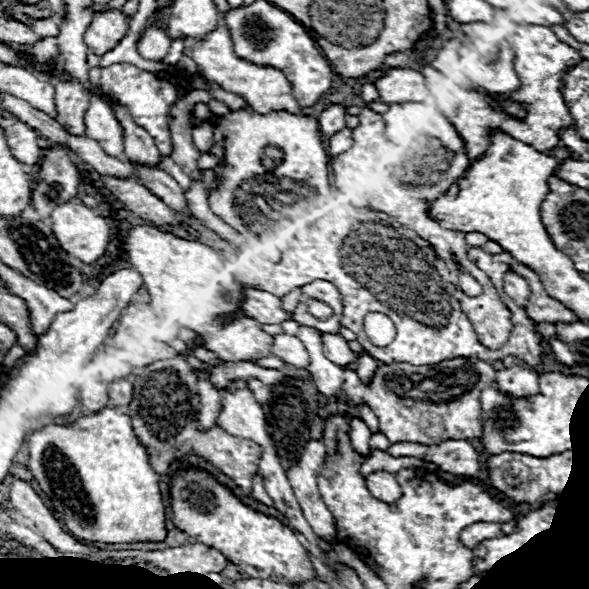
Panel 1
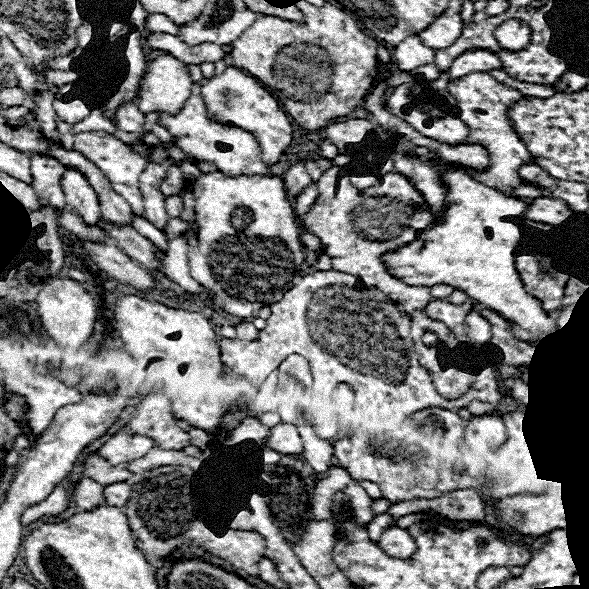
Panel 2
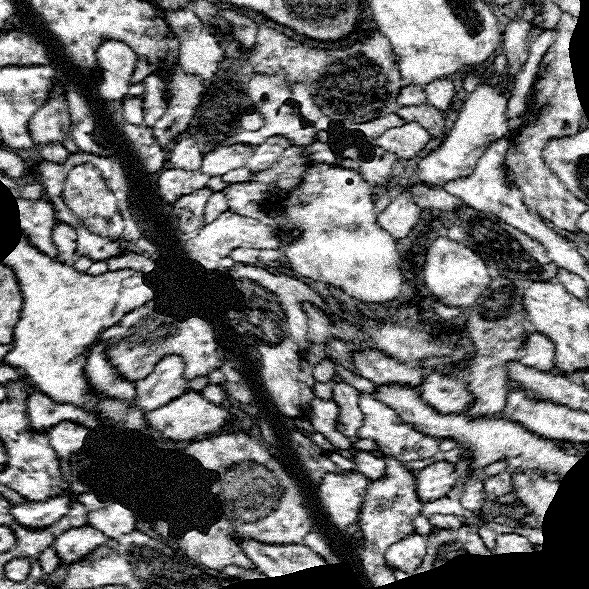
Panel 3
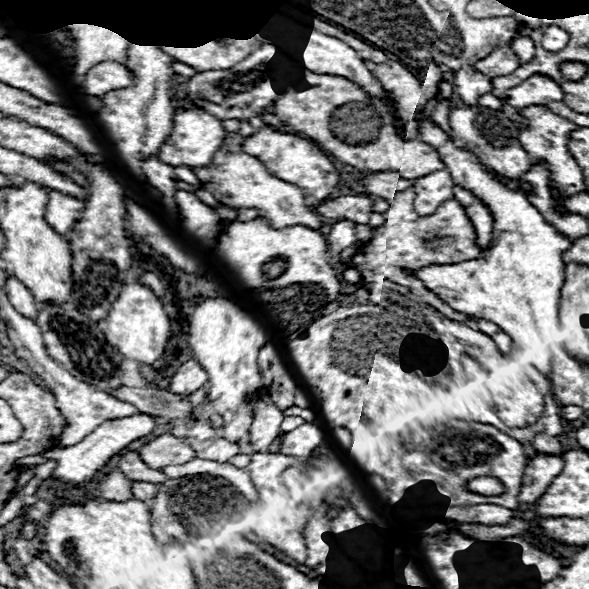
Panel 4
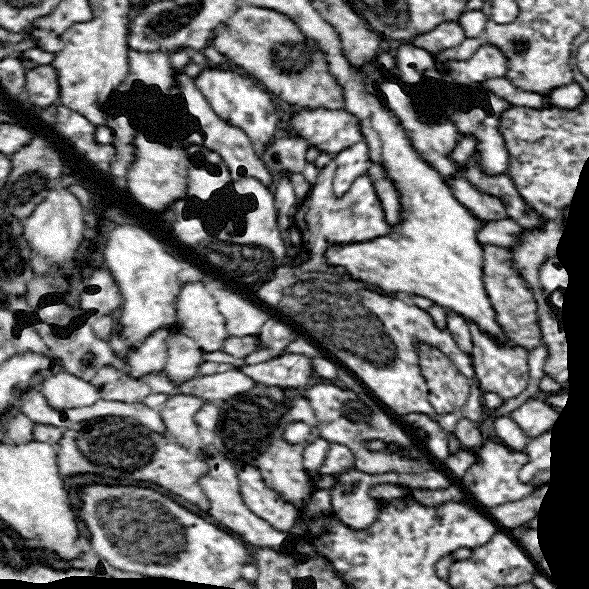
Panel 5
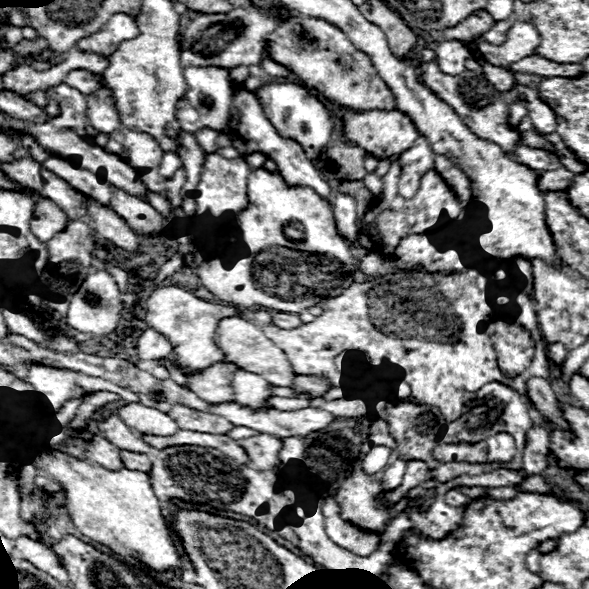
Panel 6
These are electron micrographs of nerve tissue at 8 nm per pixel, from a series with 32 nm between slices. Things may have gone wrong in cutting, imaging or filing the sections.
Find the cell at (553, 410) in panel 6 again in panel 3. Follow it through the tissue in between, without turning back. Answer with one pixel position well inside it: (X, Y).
(58, 154)

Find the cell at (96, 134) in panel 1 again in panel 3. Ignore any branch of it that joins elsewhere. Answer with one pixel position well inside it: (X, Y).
(447, 394)

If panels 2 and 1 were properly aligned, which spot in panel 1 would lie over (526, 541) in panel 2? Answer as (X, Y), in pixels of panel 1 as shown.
(519, 500)

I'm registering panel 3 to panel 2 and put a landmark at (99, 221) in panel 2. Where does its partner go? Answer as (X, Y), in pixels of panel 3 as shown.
(414, 377)

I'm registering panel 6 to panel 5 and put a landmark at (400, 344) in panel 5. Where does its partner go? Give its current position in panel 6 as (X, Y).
(470, 320)

